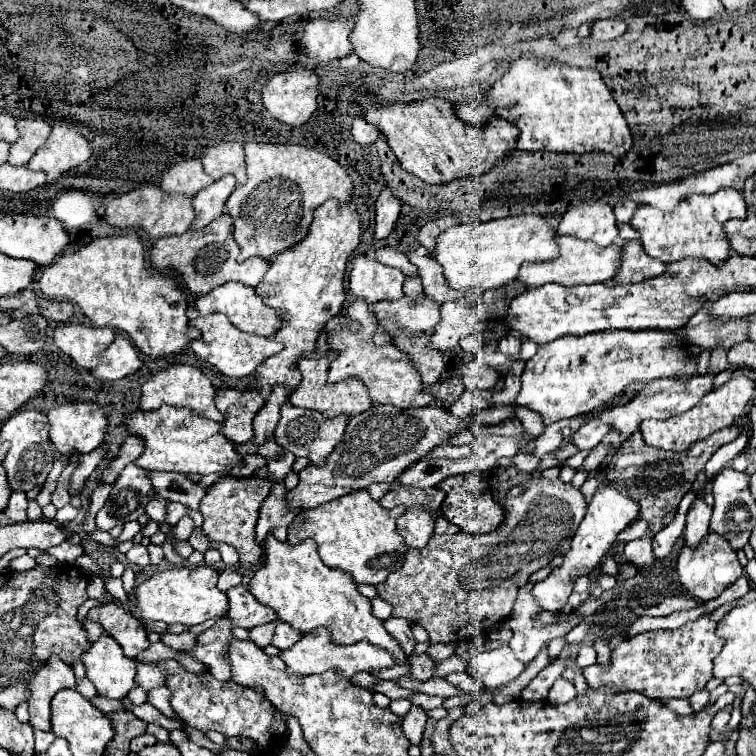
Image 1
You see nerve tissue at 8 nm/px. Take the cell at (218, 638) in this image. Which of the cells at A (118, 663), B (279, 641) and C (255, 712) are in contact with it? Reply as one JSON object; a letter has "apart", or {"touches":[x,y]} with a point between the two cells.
{"A":"apart","B":"apart","C":{"touches":[216,677]}}

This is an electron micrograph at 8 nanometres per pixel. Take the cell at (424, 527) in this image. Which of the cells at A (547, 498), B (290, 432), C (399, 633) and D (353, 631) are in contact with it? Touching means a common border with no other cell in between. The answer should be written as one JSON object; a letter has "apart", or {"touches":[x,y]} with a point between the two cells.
{"A":{"touches":[424,545]},"B":"apart","C":"apart","D":"apart"}

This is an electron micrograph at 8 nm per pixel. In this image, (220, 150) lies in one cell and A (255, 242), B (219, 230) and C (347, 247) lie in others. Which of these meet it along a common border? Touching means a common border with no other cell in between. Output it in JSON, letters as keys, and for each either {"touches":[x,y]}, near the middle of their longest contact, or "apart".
{"A":{"touches":[245,166]},"B":"apart","C":"apart"}

